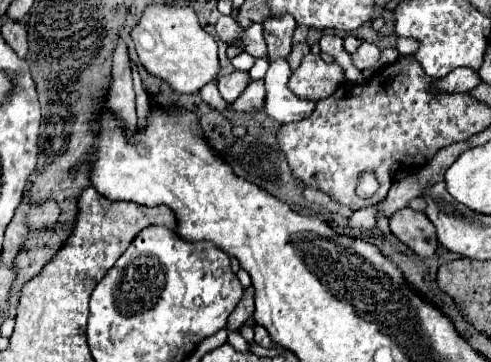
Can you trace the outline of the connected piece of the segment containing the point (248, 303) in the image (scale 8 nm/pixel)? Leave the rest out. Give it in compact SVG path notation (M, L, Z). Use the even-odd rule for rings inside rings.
M250 286L250 288L244 290L242 300L234 308L234 312L230 314L228 324L226 324L226 330L228 332L238 332L242 328L242 324L252 316L252 312L254 312L254 288Z

